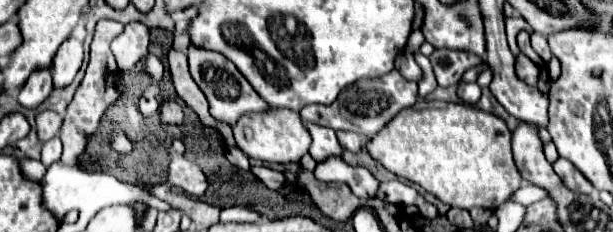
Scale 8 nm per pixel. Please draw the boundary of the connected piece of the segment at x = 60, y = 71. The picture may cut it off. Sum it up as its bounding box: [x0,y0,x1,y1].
[53,38,83,88]

